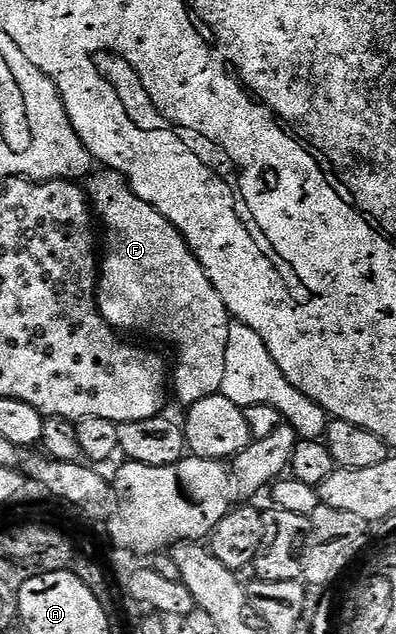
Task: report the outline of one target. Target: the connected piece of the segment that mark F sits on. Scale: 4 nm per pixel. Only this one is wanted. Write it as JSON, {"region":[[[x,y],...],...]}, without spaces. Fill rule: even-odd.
{"region":[[[96,169],[86,179],[85,189],[98,225],[102,233],[103,230],[107,233],[107,251],[101,254],[97,287],[99,311],[103,318],[120,331],[140,330],[143,334],[152,334],[168,342],[175,349],[173,394],[183,401],[184,407],[193,405],[197,400],[205,400],[205,396],[220,393],[225,380],[225,350],[229,348],[229,328],[233,325],[233,319],[225,308],[225,300],[221,300],[217,288],[213,288],[205,268],[201,268],[183,234],[173,228],[173,224],[169,224],[157,208],[138,198],[115,170]]]}

